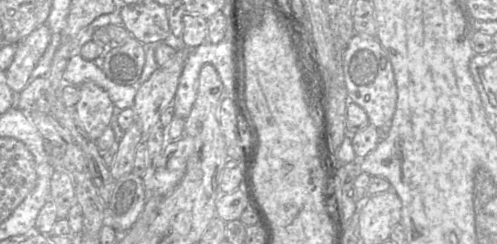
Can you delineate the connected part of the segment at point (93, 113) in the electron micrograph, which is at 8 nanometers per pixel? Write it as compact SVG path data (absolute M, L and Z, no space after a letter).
M92 82L80 86L80 99L75 110L80 126L93 140L97 140L110 126L114 109L113 102L102 88Z

